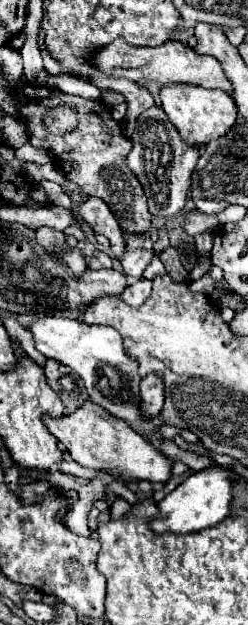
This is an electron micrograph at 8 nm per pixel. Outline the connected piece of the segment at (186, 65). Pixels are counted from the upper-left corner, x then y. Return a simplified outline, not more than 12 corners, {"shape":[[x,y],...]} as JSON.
{"shape":[[117,39],[89,59],[137,85],[199,85],[231,93],[221,63],[189,45]]}

